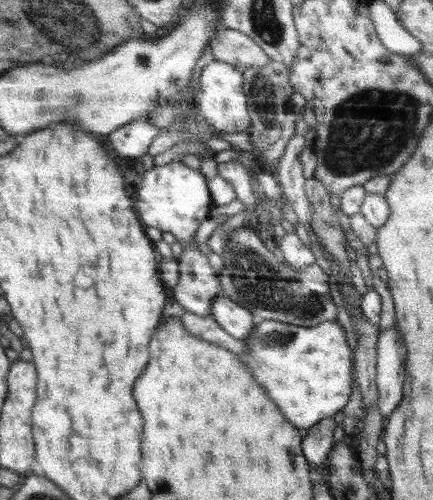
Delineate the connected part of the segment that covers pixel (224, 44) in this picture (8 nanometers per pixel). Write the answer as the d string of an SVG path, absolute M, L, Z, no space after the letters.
M218 28L209 41L215 60L230 63L241 72L270 63L267 53L242 31Z

